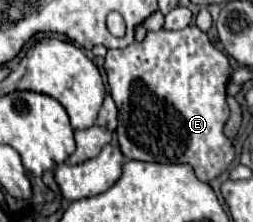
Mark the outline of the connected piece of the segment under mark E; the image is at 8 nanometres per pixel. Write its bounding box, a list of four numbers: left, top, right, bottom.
[104,26,236,182]

